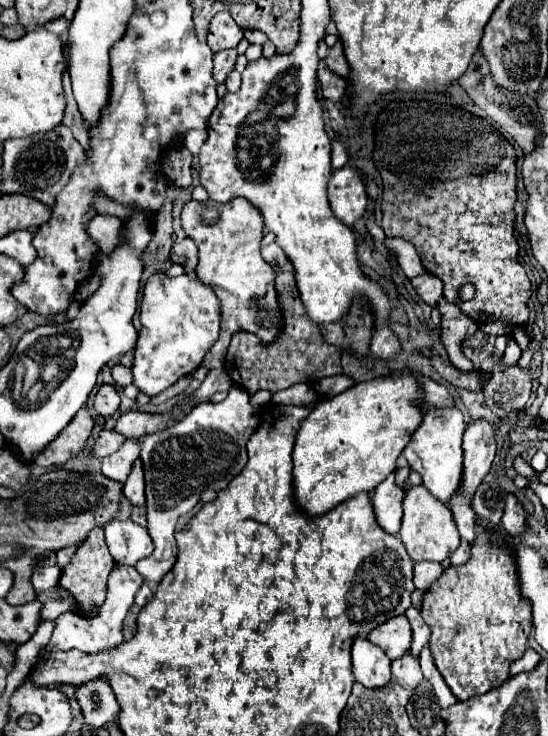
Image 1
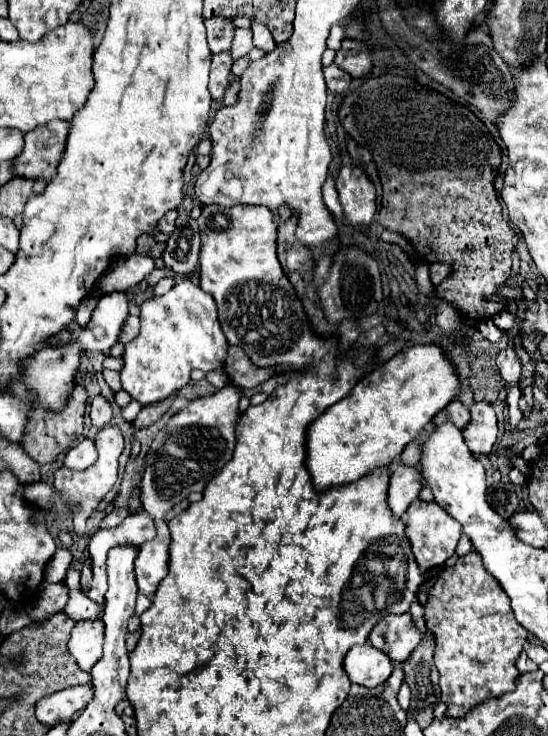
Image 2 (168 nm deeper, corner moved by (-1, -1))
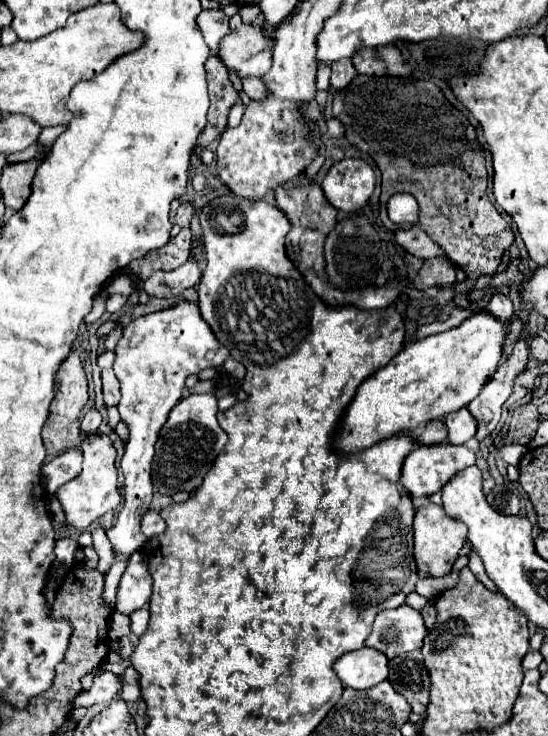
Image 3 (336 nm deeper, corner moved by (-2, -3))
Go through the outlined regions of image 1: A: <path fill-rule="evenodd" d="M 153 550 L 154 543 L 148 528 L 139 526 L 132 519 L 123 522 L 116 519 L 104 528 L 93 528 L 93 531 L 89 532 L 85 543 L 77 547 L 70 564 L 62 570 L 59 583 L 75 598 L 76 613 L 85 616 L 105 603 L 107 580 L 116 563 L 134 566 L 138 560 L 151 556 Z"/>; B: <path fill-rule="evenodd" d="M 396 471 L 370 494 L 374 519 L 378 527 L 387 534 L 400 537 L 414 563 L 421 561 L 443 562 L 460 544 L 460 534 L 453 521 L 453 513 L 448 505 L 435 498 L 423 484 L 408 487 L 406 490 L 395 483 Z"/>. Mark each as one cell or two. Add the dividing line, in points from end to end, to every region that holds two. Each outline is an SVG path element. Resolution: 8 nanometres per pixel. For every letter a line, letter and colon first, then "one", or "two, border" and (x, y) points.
A: two, border (104, 528), (103, 535), (106, 546), (115, 563)
B: two, border (405, 490), (401, 502), (403, 513), (397, 533), (398, 536)

